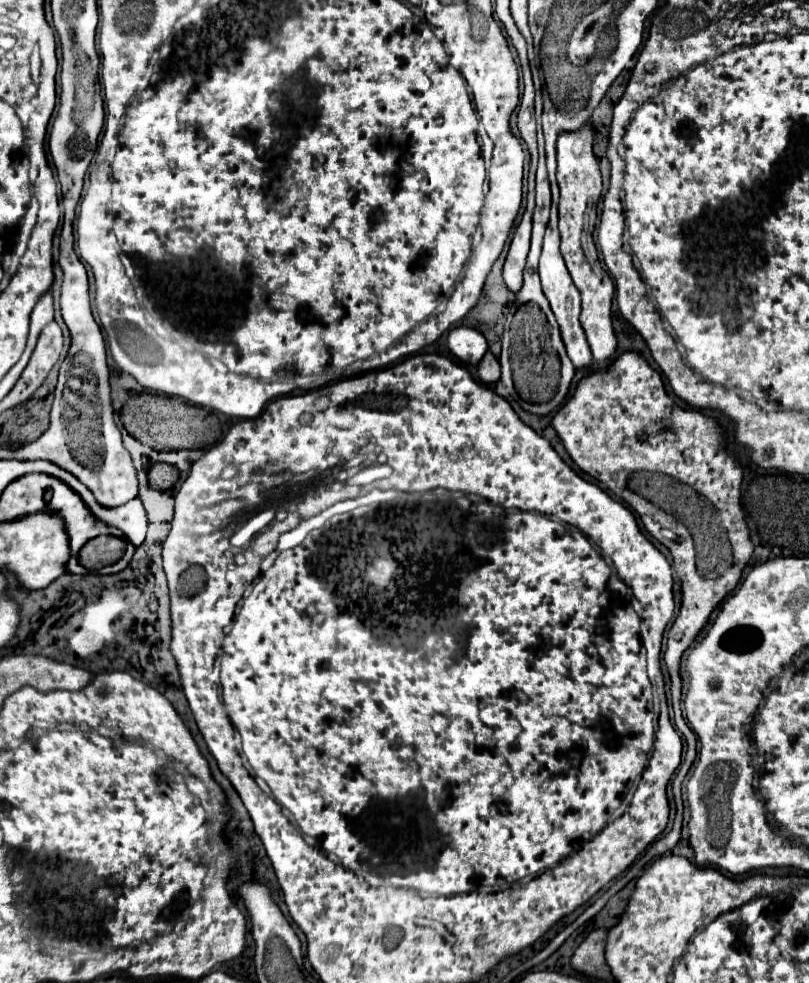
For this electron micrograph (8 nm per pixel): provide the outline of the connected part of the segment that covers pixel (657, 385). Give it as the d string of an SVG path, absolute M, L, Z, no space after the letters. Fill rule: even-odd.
M624 352L622 356L616 358L616 362L610 366L608 372L596 372L596 374L586 376L584 380L580 380L574 396L568 400L568 404L564 408L560 408L556 412L556 416L552 420L552 426L558 432L558 436L562 438L568 454L574 460L574 464L580 470L584 470L586 474L590 474L592 478L596 478L598 482L602 482L616 498L620 498L622 502L626 502L642 518L642 524L644 524L646 532L670 550L670 554L672 554L672 570L676 572L676 576L680 576L680 582L682 582L682 586L680 586L680 590L682 590L680 612L678 612L678 616L676 616L676 620L674 620L674 624L672 624L672 628L668 632L666 652L664 652L664 662L666 662L666 668L670 672L670 692L672 692L672 708L674 711L673 721L677 730L680 730L684 734L687 744L686 757L683 758L680 768L676 770L676 776L672 780L672 792L674 792L674 800L676 800L676 808L678 808L676 820L674 820L674 826L672 826L672 830L668 834L664 834L660 840L656 840L644 852L642 858L638 858L623 876L621 875L612 883L612 886L601 897L591 904L573 923L565 927L570 928L572 926L573 933L599 913L613 895L622 890L636 876L640 876L640 870L646 864L650 864L654 858L662 856L664 852L672 850L678 844L678 840L680 840L680 828L682 828L684 812L681 785L686 777L686 772L689 772L696 759L697 740L696 735L688 728L688 724L682 716L680 700L682 684L680 684L678 668L680 668L680 661L684 650L690 646L690 642L694 642L694 638L698 636L698 632L704 628L704 624L708 622L712 610L738 584L740 574L742 574L744 566L748 564L748 560L750 560L750 556L754 552L754 546L750 542L750 532L748 532L748 526L744 522L744 512L742 512L742 504L740 504L742 468L736 462L734 454L730 454L724 448L724 444L722 444L722 428L718 428L718 424L716 424L714 418L708 418L708 416L704 416L698 410L682 410L682 408L678 408L672 402L672 398L666 394L660 374L654 372L640 354L636 354L636 352ZM638 472L648 472L648 496L650 498L644 498L636 490L630 488L630 478L632 478L632 474L638 474ZM660 484L692 484L694 490L702 496L704 522L700 518L700 532L704 532L704 550L696 552L692 532L690 532L690 528L686 524L686 518L690 518L686 514L690 514L690 512L684 512L682 510L680 514L672 514L672 512L660 508L658 502L652 500L652 496L656 492L654 488L658 488Z

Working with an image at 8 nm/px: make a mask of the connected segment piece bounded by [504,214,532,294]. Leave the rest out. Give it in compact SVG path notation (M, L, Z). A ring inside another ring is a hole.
M524 214L520 224L516 226L506 262L504 262L504 282L516 294L522 286L522 272L526 266L526 256L530 250L530 234L532 234L532 214Z

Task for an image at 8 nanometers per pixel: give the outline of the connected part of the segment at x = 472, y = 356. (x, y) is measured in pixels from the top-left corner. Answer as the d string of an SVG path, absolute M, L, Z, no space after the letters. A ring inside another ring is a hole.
M460 326L460 328L450 330L450 334L448 334L448 348L460 362L474 366L486 354L488 344L486 344L486 338L478 330Z

